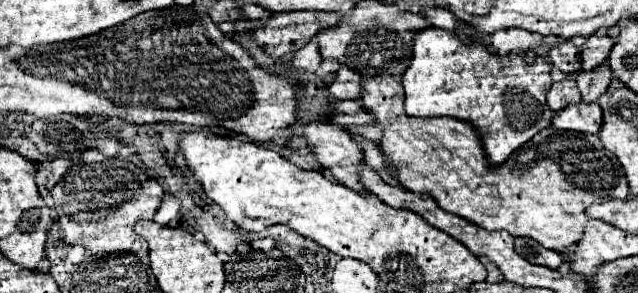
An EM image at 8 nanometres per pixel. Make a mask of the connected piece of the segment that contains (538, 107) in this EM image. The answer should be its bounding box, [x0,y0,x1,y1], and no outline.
[402,29,552,167]

